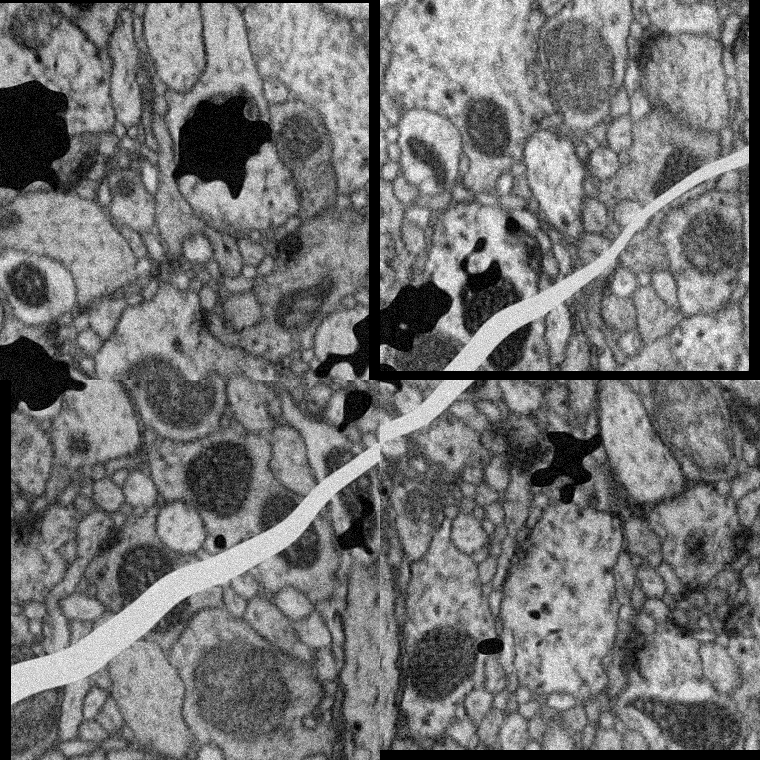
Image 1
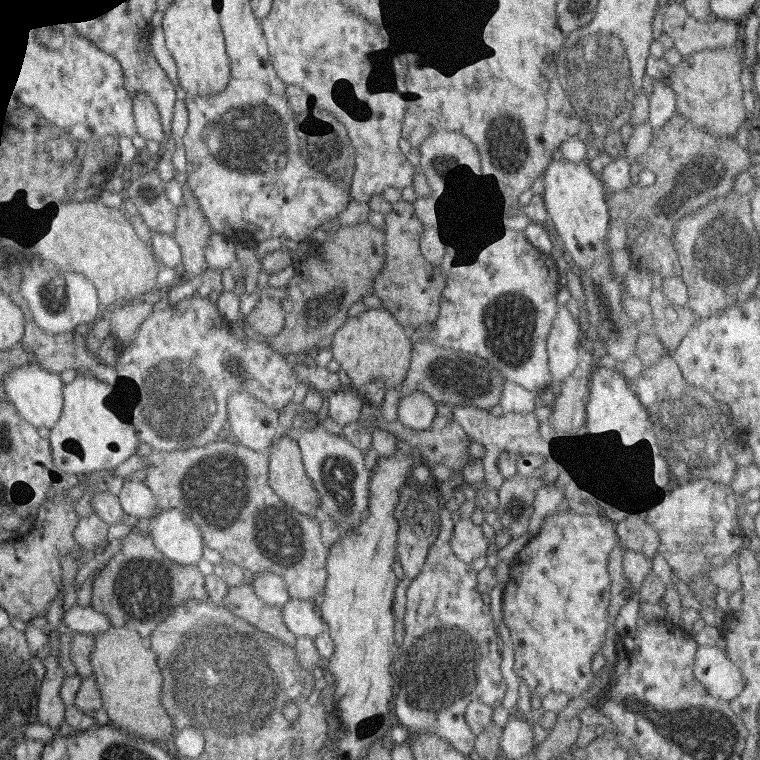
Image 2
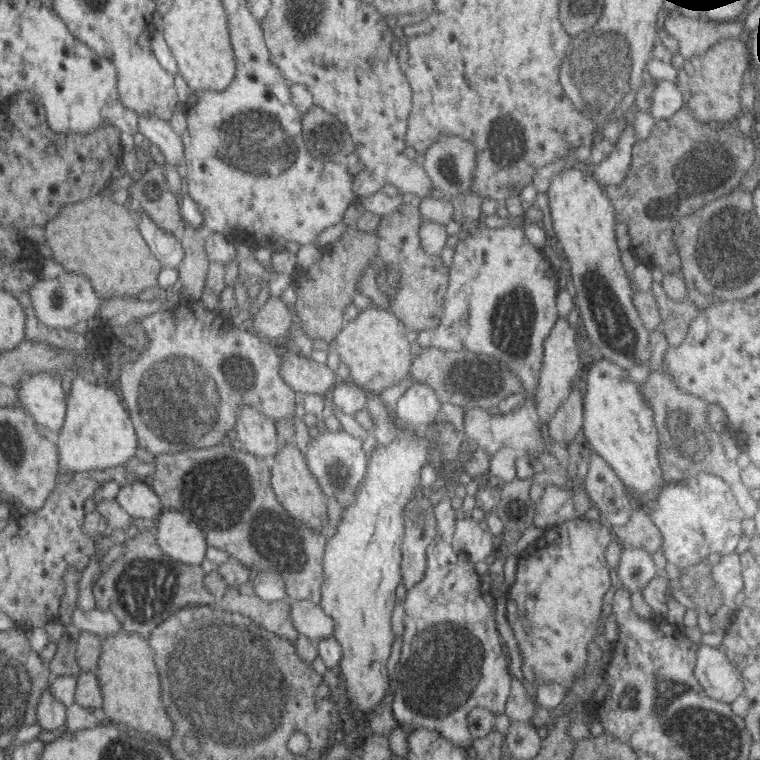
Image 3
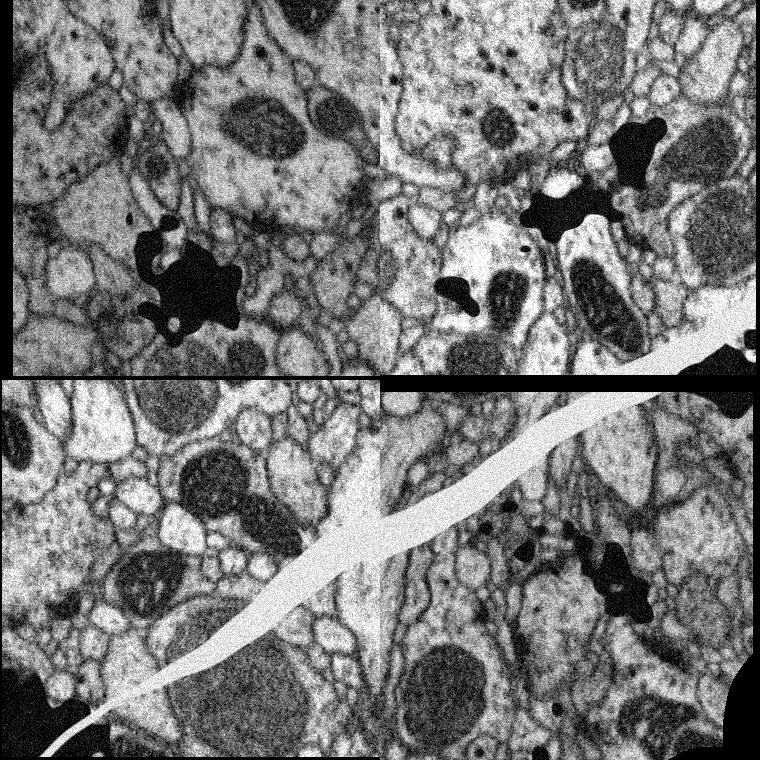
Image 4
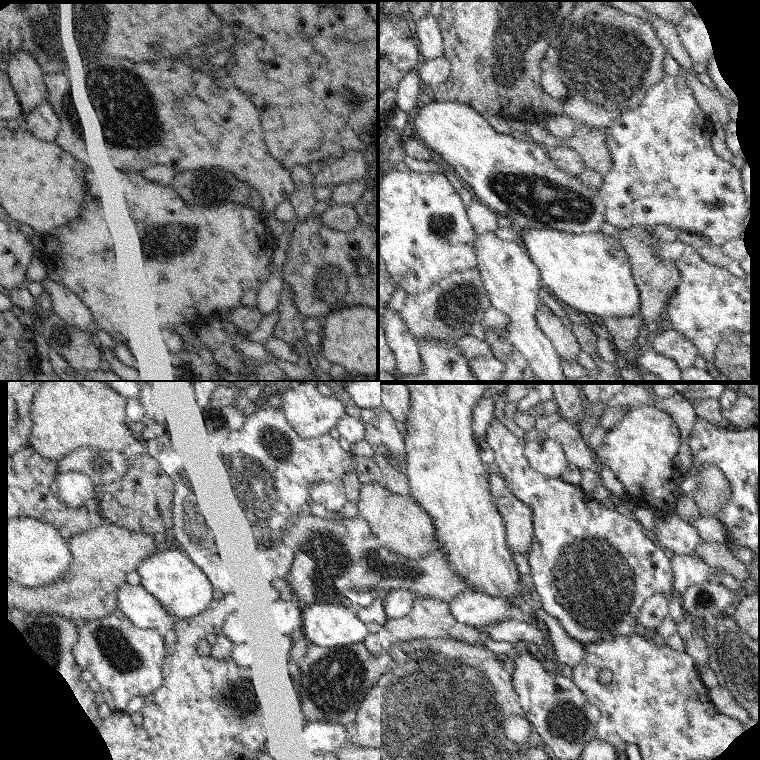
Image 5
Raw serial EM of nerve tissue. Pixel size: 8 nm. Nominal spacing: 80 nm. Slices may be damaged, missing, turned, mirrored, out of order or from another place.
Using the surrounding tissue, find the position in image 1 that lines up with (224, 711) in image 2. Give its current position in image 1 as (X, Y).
(245, 726)

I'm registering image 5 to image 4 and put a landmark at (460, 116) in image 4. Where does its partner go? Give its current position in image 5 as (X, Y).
(320, 111)

